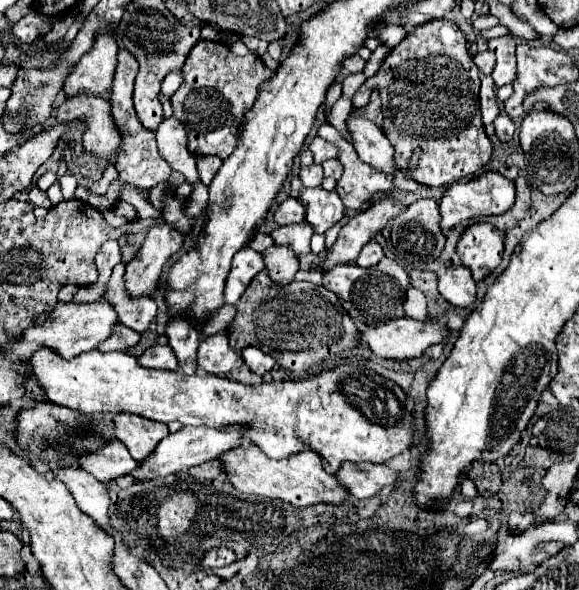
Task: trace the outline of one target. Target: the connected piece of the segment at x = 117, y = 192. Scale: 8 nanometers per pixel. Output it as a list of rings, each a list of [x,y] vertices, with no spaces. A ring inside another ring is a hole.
[[[121,49],[119,51],[119,63],[115,69],[115,79],[113,79],[113,87],[111,87],[111,113],[113,119],[117,121],[117,129],[121,129],[121,149],[117,149],[115,153],[115,169],[119,173],[119,177],[109,185],[105,199],[89,199],[87,203],[93,205],[95,209],[103,211],[107,207],[115,207],[121,201],[121,189],[125,185],[133,185],[137,189],[151,189],[159,183],[167,183],[169,175],[171,175],[171,167],[167,165],[167,161],[159,155],[157,151],[157,143],[155,143],[155,133],[147,131],[137,115],[135,115],[135,107],[133,107],[133,81],[137,75],[137,59],[133,55],[129,55],[129,51]]]

